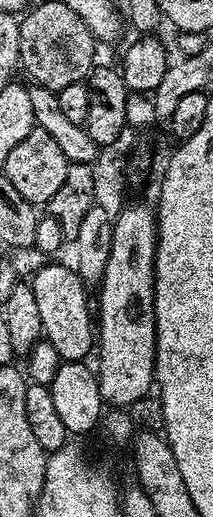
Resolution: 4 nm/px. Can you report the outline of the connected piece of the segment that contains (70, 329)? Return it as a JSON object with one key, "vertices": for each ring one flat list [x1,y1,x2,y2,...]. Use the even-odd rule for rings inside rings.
{"vertices":[[71,265,44,266,37,274,30,278,30,285,34,292,34,300,38,300,38,313,42,315,43,337,54,344,54,352,58,352,61,362,82,362,94,350,94,314,88,311,88,294,84,281,76,275]]}

